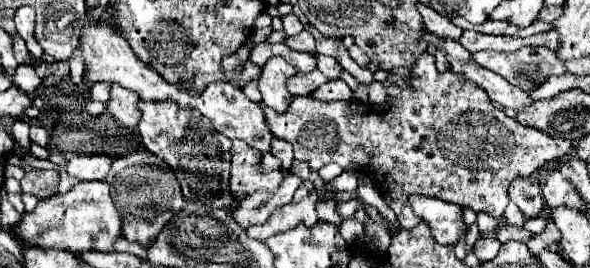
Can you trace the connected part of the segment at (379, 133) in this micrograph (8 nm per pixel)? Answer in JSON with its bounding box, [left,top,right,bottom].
[260,53,572,229]

